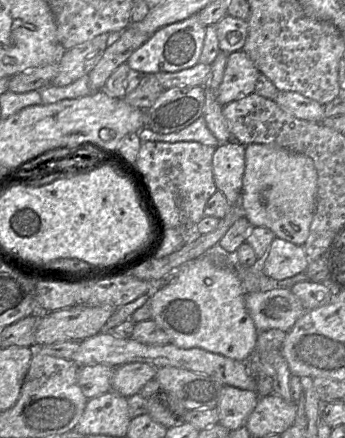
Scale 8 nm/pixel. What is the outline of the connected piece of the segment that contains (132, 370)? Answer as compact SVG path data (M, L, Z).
M129 363L116 367L111 379L111 391L129 398L139 394L143 386L154 379L157 369L147 363Z

